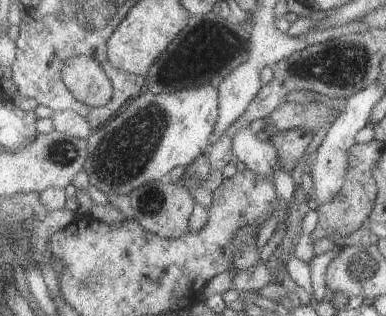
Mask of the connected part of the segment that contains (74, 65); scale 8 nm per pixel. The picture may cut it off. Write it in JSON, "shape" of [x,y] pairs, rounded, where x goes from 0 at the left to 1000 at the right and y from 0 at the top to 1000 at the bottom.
{"shape":[[[202,174],[171,190],[171,266],[181,269],[202,316],[241,339],[280,335],[295,316],[295,256],[244,180]]]}

